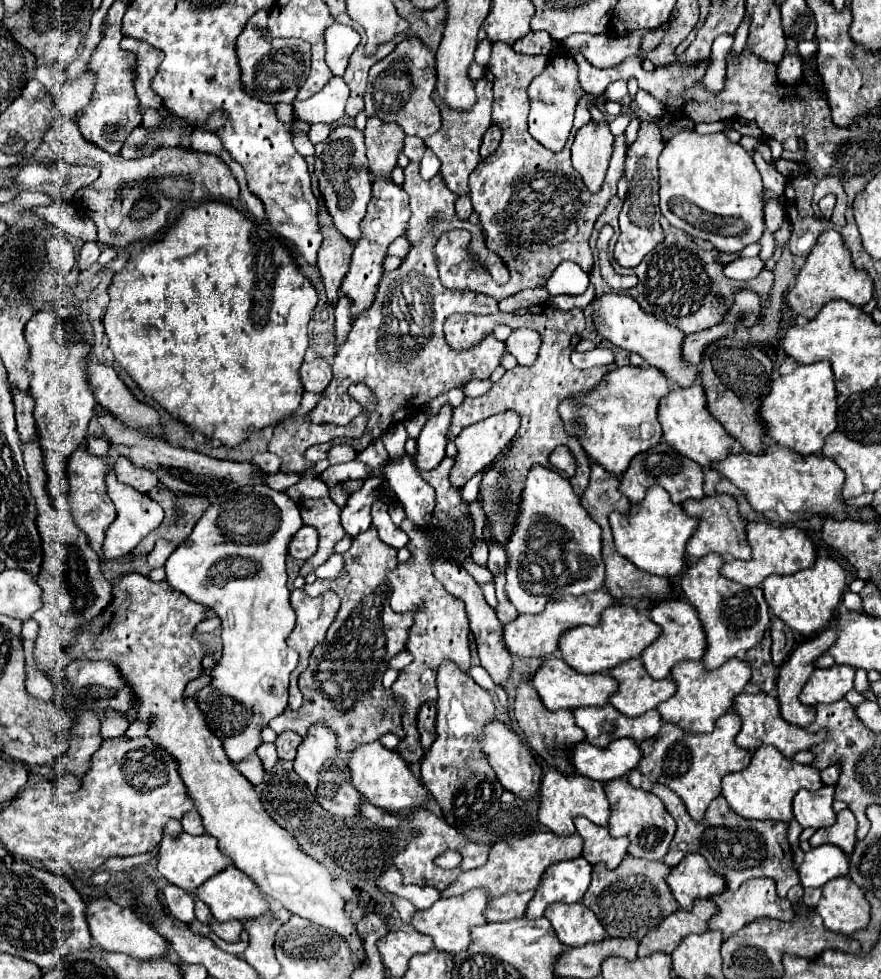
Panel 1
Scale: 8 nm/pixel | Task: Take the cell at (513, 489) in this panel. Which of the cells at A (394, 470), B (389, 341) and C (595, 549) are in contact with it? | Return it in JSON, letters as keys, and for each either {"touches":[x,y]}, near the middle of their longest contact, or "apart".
{"A":"apart","B":{"touches":[473,343]},"C":{"touches":[522,499]}}

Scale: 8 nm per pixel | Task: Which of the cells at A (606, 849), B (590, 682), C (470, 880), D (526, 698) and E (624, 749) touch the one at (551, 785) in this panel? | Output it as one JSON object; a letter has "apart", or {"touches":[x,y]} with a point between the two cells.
{"A":{"touches":[588,819]},"B":"apart","C":{"touches":[558,834]},"D":{"touches":[562,772]},"E":{"touches":[589,778]}}

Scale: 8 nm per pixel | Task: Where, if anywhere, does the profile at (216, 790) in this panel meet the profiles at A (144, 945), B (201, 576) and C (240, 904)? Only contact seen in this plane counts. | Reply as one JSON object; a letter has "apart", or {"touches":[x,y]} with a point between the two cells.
{"A":"apart","B":{"touches":[213,733]},"C":{"touches":[252,881]}}

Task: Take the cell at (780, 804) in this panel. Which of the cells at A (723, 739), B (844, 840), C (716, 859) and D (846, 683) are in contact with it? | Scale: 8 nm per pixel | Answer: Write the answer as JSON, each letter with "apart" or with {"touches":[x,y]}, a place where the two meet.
{"A":{"touches":[734,772]},"B":"apart","C":{"touches":[749,818]},"D":"apart"}

